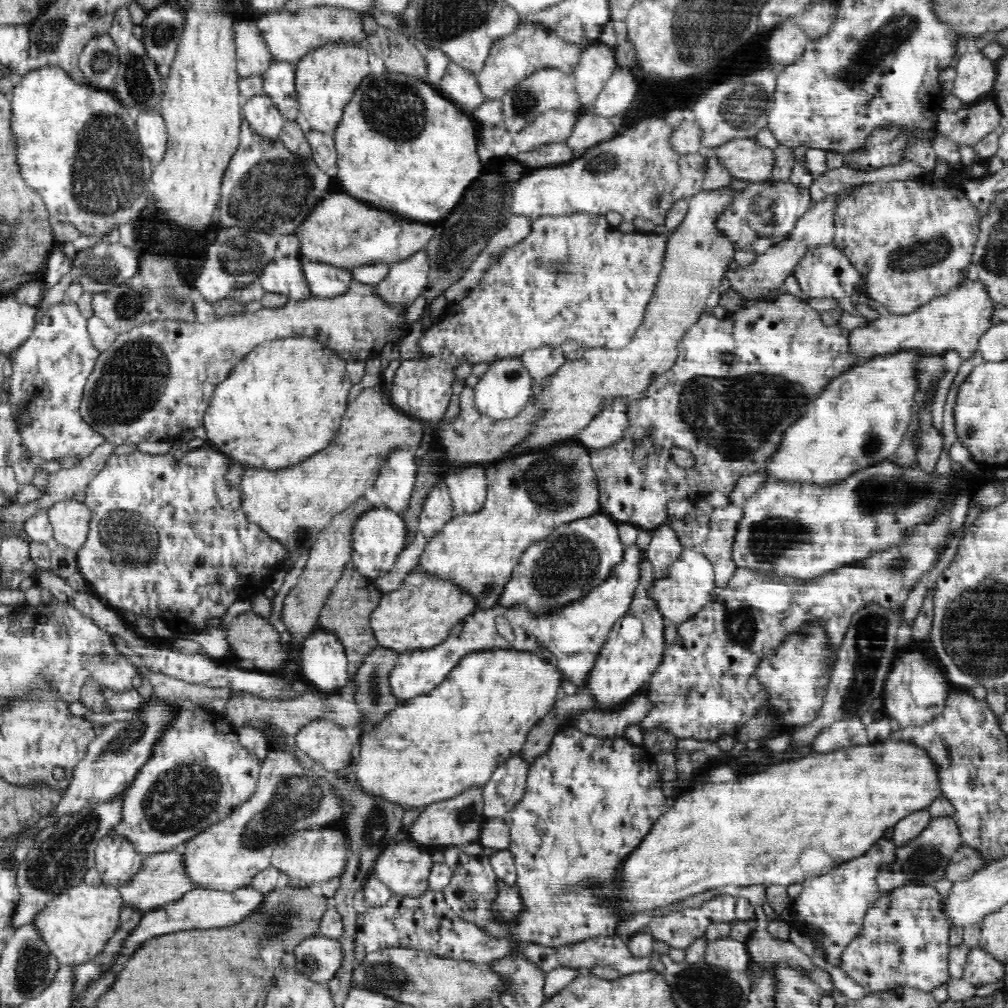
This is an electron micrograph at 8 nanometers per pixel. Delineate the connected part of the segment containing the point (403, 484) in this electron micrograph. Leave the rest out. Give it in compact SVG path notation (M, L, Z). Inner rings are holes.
M402 449L392 453L388 457L387 463L380 469L379 477L373 484L374 490L376 490L378 496L380 496L382 506L398 515L402 514L402 512L408 508L413 493L416 480L416 454L416 452Z

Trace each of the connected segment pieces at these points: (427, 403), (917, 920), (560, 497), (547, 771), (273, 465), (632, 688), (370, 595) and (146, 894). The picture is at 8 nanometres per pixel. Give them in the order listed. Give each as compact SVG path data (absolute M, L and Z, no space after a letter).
M582 210L568 214L542 214L542 216L536 217L530 220L529 234L523 240L514 245L504 246L498 252L492 252L488 268L484 268L480 272L480 278L476 280L476 284L466 290L467 294L462 300L450 303L448 313L443 321L433 324L422 334L422 353L426 355L426 359L423 361L401 361L401 365L393 378L393 383L389 385L389 395L391 400L407 414L422 418L429 426L432 426L433 422L442 416L444 408L448 406L450 384L454 381L451 372L464 361L489 362L491 360L499 361L505 358L516 358L522 356L526 351L543 349L544 347L550 347L551 349L562 347L564 342L570 340L576 346L585 345L591 348L608 347L612 349L625 347L632 340L632 336L634 336L636 329L640 326L640 322L642 322L642 316L654 290L654 284L658 280L662 254L664 254L664 244L668 234L663 231L657 231L652 234L639 232L622 234L618 229L614 229L608 224L606 215L584 212Z
M905 886L895 888L890 895L878 897L866 910L860 930L838 954L838 967L869 993L891 991L898 987L913 988L925 993L944 986L951 981L947 967L950 945L947 919L940 911L942 897L934 886Z
M578 439L557 441L526 452L512 451L487 463L486 467L487 490L480 510L454 514L444 528L428 540L425 551L419 558L419 562L425 564L432 574L453 578L460 586L478 594L482 609L496 605L504 584L510 580L512 570L529 546L550 536L560 525L602 513L600 487L591 463L591 451Z
M566 726L554 734L550 748L529 767L522 800L503 819L511 830L509 849L515 856L517 885L529 908L517 928L522 940L560 946L590 936L615 934L618 921L608 911L592 905L590 893L570 891L566 895L559 891L572 888L588 876L612 876L616 864L636 848L656 818L672 808L674 800L664 794L662 784L650 753L631 745L624 737L597 737L574 726Z
M310 336L264 340L236 363L230 374L216 385L203 420L207 443L235 462L243 461L249 468L278 470L304 462L313 454L328 448L334 440L348 408L352 386L347 363L320 340Z
M650 561L642 563L639 585L635 590L628 610L619 618L608 633L606 644L600 650L596 666L588 684L589 692L597 697L598 708L610 710L629 701L642 690L654 672L664 662L666 640L664 640L664 618L658 601L651 594L655 585Z
M348 561L344 564L340 578L336 584L330 588L328 596L324 602L324 608L330 612L322 612L317 620L318 626L328 628L333 632L344 646L349 660L349 676L353 678L360 667L362 656L371 648L378 644L376 634L371 625L371 614L380 602L382 592L380 592L374 582L356 572L352 563Z
M177 847L166 852L155 852L141 856L140 870L130 882L119 887L125 902L133 902L141 906L141 910L152 910L156 906L162 906L170 900L180 900L184 892L195 887L195 882L190 876L185 859L185 847Z

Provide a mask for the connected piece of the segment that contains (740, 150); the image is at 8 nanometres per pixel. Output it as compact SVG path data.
M753 136L731 140L717 147L716 153L734 178L747 179L750 183L766 183L775 164L774 151L764 144L758 144L758 139Z

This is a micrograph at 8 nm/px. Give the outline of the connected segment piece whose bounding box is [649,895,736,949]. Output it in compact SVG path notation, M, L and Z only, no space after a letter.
M718 895L704 902L700 908L672 911L652 919L651 935L674 948L688 948L697 938L706 935L712 924L736 920L736 899L730 895Z

